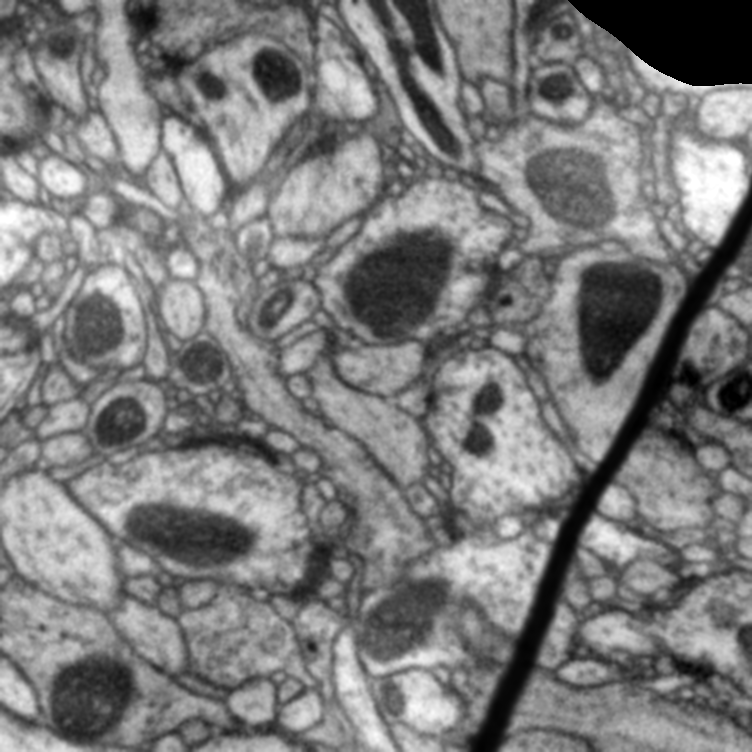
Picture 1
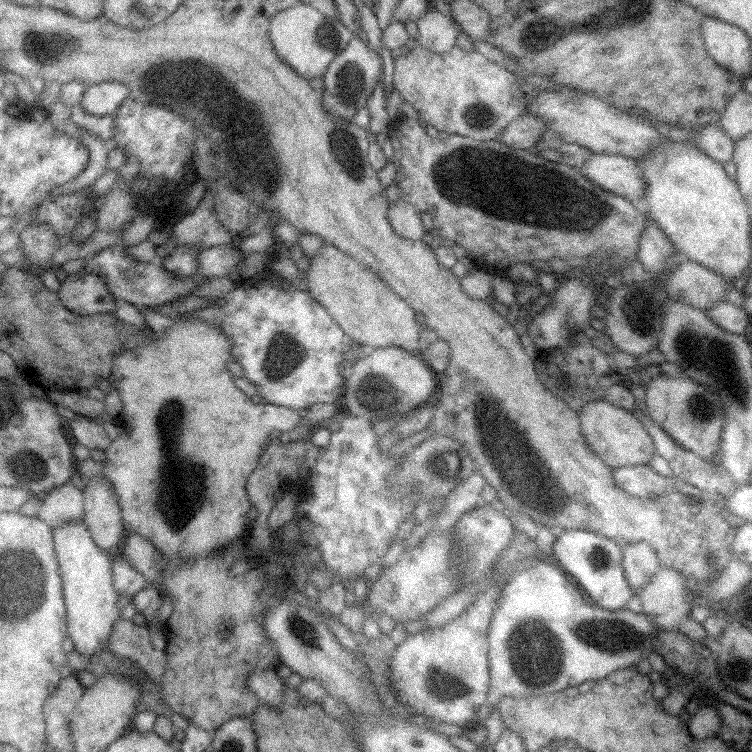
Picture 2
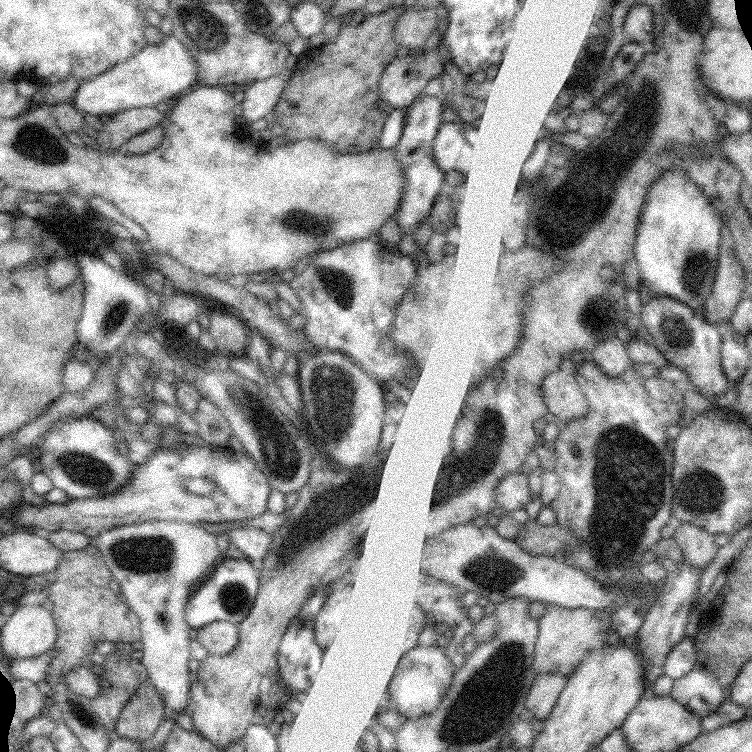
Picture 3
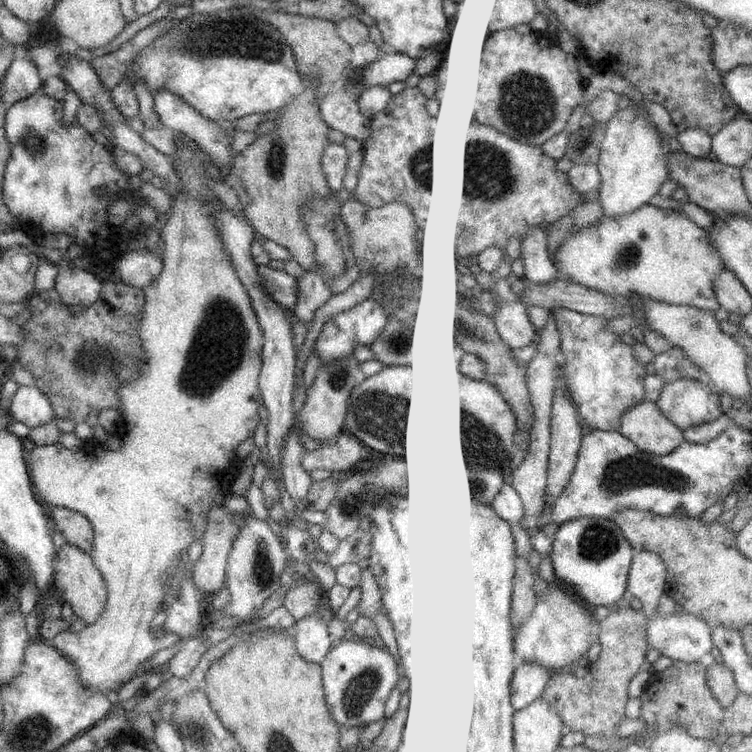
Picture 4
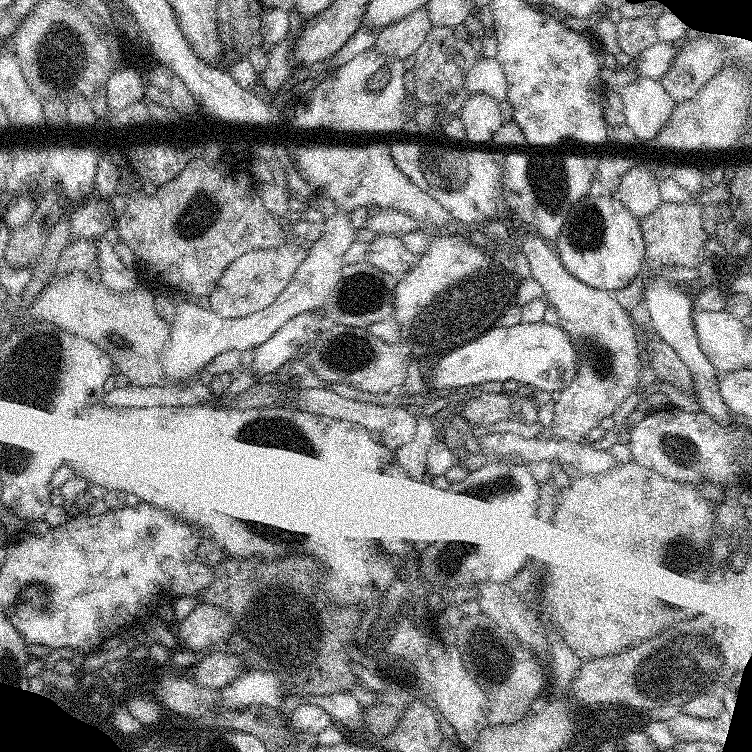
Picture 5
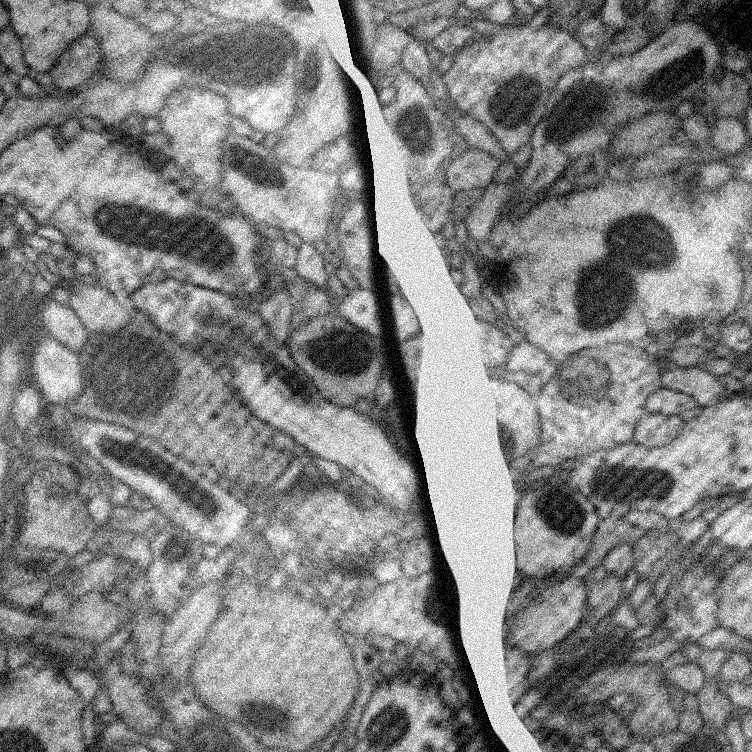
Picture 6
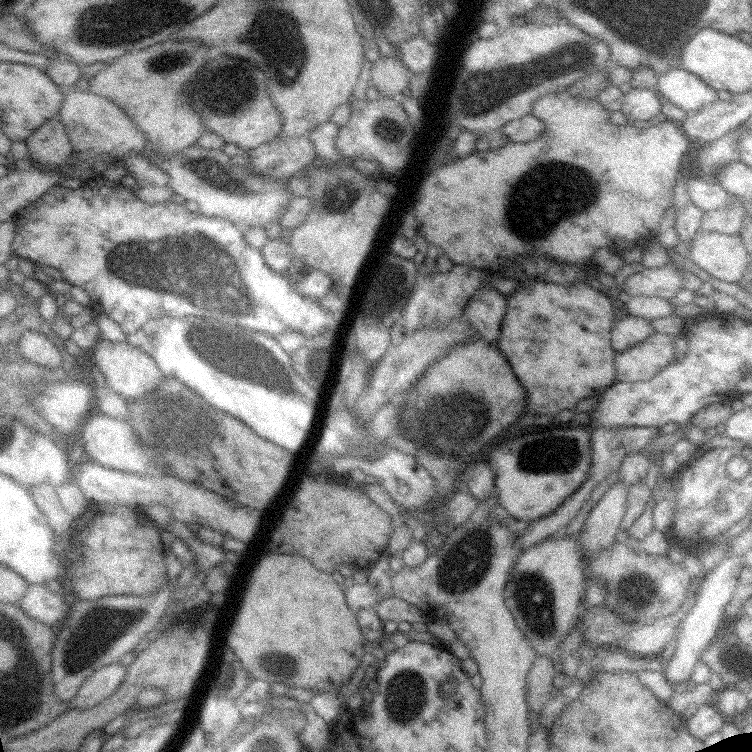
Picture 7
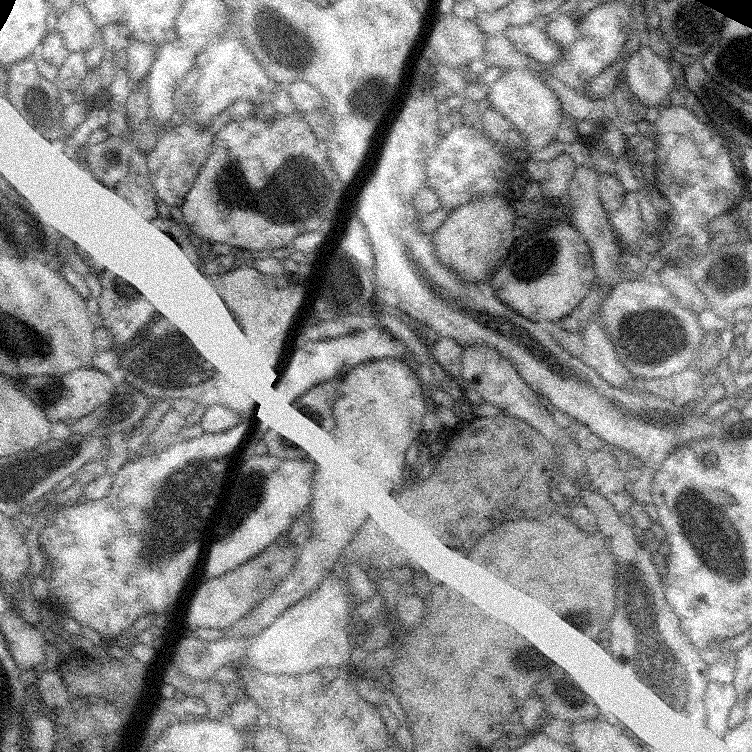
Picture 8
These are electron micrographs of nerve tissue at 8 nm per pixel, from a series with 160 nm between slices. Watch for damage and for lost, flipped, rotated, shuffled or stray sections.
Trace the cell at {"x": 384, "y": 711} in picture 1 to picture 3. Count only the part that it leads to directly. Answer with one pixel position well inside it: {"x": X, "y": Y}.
{"x": 678, "y": 245}

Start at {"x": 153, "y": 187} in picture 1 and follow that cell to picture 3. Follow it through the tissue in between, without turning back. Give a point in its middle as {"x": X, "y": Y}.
{"x": 217, "y": 638}

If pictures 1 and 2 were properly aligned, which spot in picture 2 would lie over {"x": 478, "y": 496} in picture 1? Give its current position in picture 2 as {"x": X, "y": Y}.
{"x": 274, "y": 279}

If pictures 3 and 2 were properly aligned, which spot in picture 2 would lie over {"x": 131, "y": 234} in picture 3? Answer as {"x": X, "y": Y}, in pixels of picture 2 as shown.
{"x": 212, "y": 568}

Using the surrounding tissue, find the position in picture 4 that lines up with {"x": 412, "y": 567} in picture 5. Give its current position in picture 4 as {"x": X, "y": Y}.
{"x": 212, "y": 484}

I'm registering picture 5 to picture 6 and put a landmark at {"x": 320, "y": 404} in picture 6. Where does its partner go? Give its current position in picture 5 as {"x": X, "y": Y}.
{"x": 377, "y": 385}

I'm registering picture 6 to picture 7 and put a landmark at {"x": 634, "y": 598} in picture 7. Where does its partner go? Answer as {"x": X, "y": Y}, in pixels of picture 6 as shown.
{"x": 578, "y": 670}

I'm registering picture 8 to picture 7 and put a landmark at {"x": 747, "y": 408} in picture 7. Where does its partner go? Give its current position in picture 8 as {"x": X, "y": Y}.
{"x": 638, "y": 79}

